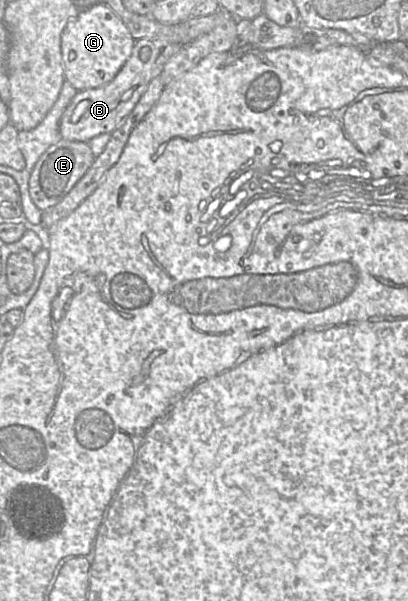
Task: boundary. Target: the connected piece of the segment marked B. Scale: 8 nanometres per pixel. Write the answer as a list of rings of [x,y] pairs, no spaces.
[[[160,39],[135,40],[131,56],[111,82],[98,88],[78,91],[73,97],[60,119],[62,139],[88,142],[100,134],[112,133],[132,112],[149,83],[161,75],[167,61],[183,45]]]

